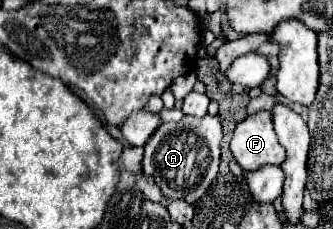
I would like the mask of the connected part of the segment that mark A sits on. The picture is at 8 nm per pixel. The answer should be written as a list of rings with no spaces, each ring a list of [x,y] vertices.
[[[186,115],[178,123],[162,123],[156,133],[148,139],[142,173],[152,177],[160,187],[166,199],[184,199],[196,203],[210,189],[208,185],[216,179],[220,163],[220,141],[222,141],[222,123],[218,117],[190,117]]]

